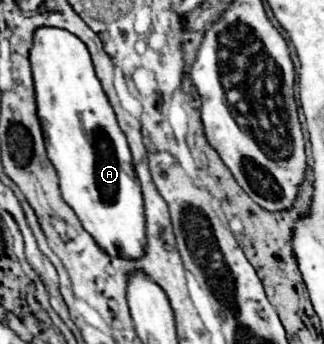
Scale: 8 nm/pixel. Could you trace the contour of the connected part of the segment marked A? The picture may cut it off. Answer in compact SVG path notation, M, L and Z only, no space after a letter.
M38 27L32 39L30 65L34 75L36 105L38 105L38 117L40 117L42 133L46 141L46 151L54 169L58 171L62 199L74 209L84 229L96 239L96 243L108 255L124 255L132 259L142 257L144 245L146 245L146 225L144 225L144 205L142 205L140 183L132 167L132 155L126 143L126 135L118 127L116 113L106 93L102 91L88 47L74 33L66 29Z

